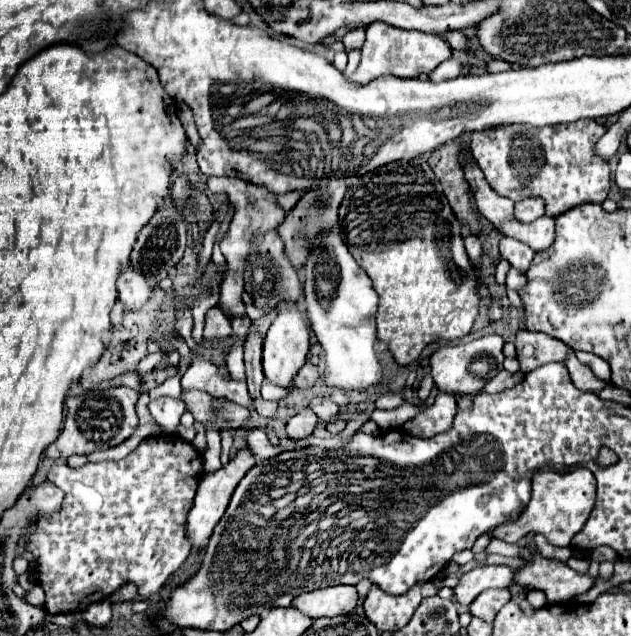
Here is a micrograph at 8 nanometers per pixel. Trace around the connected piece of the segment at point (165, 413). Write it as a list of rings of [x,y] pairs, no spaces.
[[[156,398],[148,404],[148,410],[152,414],[152,418],[164,428],[176,432],[178,424],[180,424],[180,416],[186,412],[186,402],[180,398]]]

